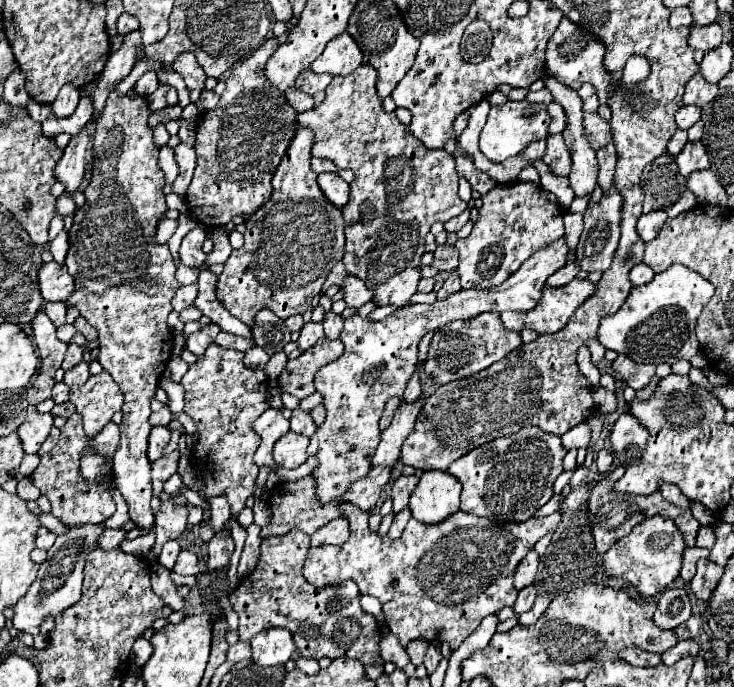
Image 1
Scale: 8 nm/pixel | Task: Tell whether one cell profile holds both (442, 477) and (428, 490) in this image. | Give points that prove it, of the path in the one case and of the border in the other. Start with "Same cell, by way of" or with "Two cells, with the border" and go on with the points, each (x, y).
Same cell, by way of (427, 489)

